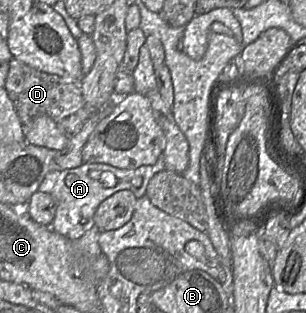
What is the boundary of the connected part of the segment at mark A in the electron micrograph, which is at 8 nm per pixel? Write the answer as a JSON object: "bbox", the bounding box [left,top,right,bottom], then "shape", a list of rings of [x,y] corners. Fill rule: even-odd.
{"bbox":[39,155,165,239],"shape":[[[161,155],[155,164],[137,169],[118,169],[107,164],[83,162],[75,168],[47,173],[39,190],[49,193],[56,203],[55,215],[49,227],[68,239],[80,238],[94,227],[93,215],[102,201],[121,190],[130,190],[137,199],[141,198],[150,179],[162,170],[165,170],[165,164]]]}

